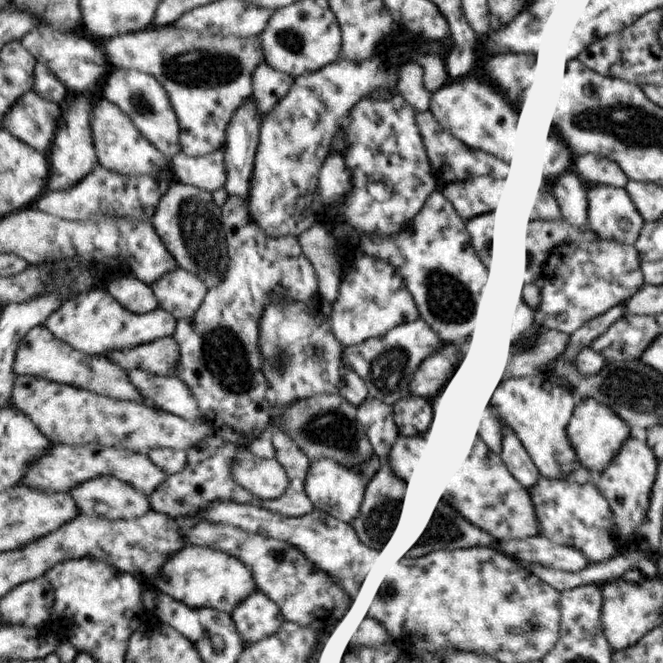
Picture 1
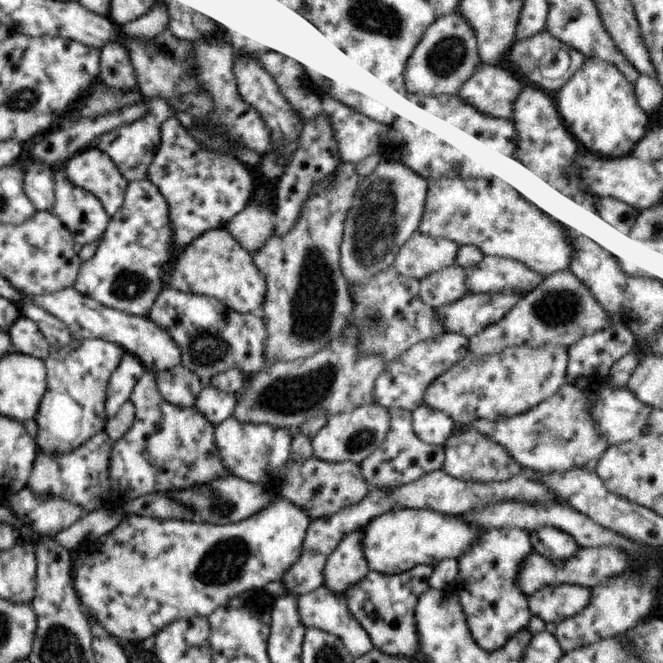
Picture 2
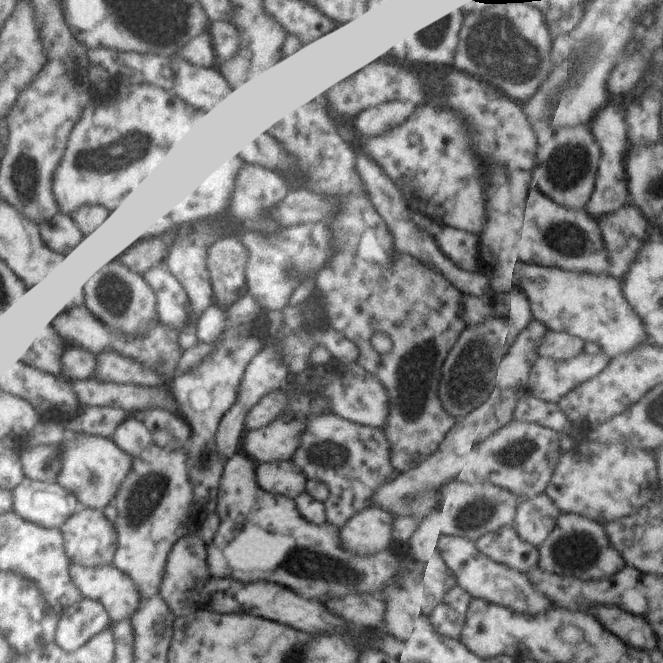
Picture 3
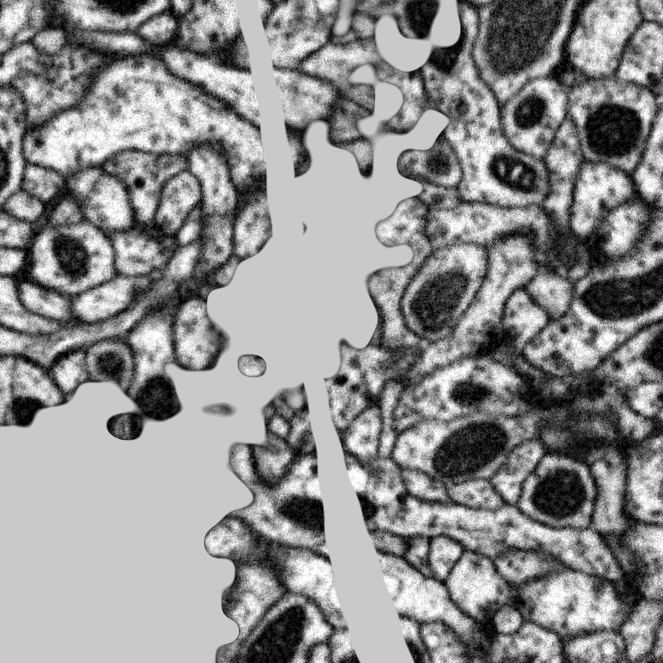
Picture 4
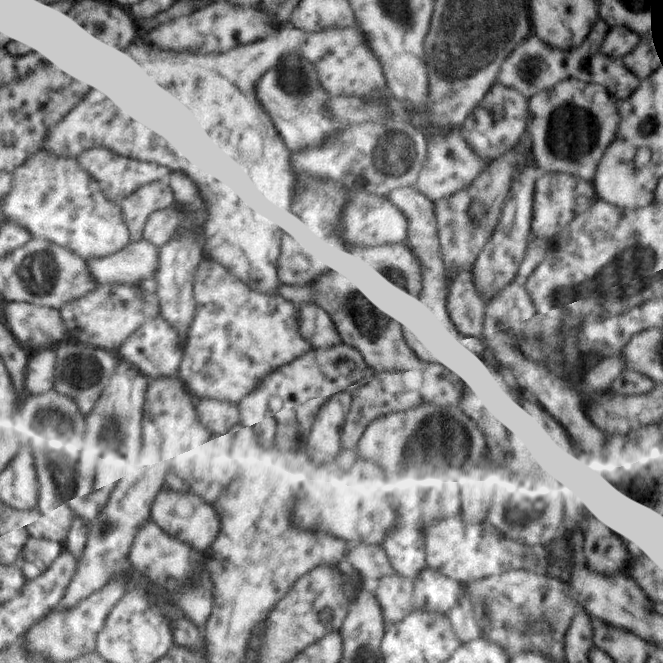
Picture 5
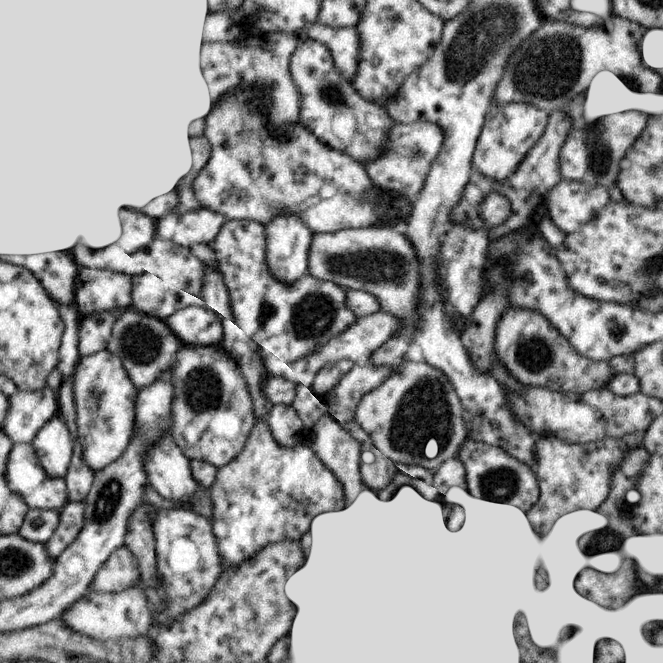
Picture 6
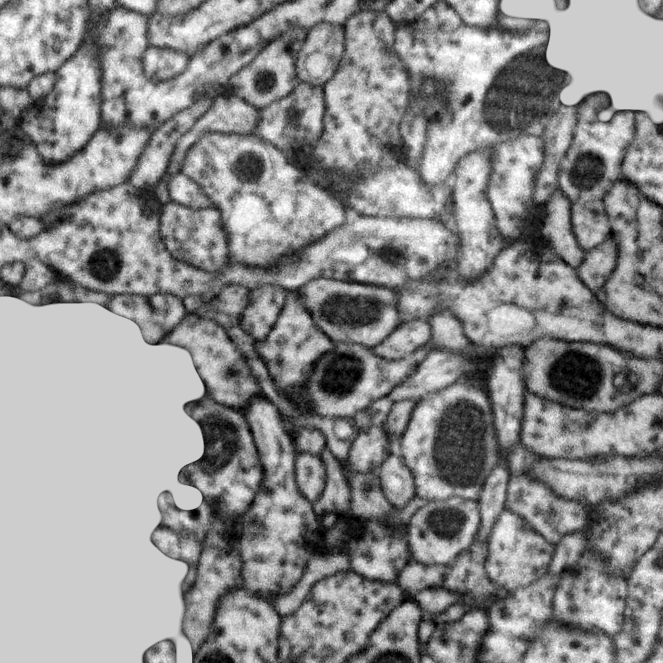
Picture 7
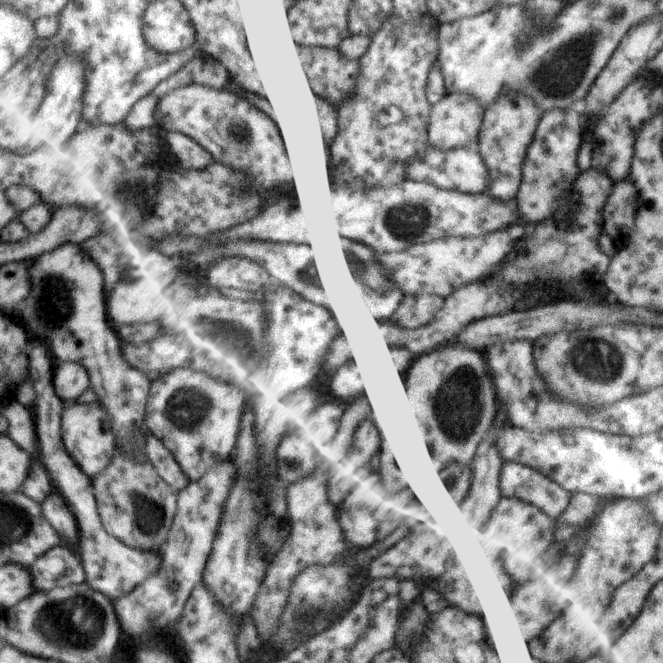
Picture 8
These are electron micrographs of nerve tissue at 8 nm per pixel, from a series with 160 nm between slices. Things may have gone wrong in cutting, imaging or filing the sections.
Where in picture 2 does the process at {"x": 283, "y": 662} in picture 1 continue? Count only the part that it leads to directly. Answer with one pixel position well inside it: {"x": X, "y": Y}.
{"x": 322, "y": 608}

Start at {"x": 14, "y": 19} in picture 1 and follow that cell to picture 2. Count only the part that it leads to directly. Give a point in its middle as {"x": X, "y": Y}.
{"x": 620, "y": 17}

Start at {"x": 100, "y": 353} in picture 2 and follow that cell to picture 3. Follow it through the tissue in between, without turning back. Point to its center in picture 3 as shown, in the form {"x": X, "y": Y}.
{"x": 154, "y": 499}

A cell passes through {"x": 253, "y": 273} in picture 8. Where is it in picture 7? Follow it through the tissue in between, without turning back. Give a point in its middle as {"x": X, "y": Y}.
{"x": 226, "y": 308}

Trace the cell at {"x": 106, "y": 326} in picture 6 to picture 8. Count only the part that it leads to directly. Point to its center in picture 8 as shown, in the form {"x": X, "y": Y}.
{"x": 71, "y": 381}

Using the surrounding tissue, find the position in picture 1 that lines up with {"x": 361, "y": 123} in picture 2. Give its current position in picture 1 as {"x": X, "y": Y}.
{"x": 216, "y": 157}

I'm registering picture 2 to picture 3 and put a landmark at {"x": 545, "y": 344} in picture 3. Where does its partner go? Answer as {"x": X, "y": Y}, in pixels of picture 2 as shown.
{"x": 429, "y": 252}

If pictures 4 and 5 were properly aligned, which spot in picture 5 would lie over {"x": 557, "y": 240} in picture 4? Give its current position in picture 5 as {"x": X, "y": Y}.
{"x": 507, "y": 237}

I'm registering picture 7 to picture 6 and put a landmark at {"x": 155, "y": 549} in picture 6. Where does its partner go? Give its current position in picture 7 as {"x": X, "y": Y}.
{"x": 195, "y": 615}

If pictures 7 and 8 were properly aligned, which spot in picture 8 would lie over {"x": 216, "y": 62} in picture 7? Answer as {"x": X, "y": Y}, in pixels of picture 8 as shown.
{"x": 218, "y": 25}

